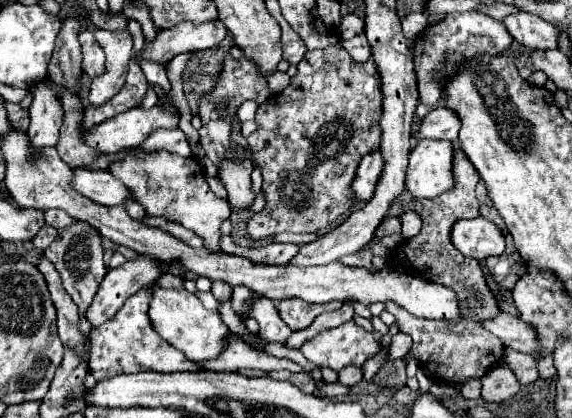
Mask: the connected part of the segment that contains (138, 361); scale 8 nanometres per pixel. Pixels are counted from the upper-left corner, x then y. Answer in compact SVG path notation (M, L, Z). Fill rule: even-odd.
M146 287L132 295L120 313L116 313L110 321L102 323L98 329L90 335L90 373L98 379L110 379L122 373L140 373L140 371L198 371L194 361L186 359L184 353L178 353L170 343L162 341L158 333L154 333L150 319L148 319L148 305L150 305L150 291L152 287Z

